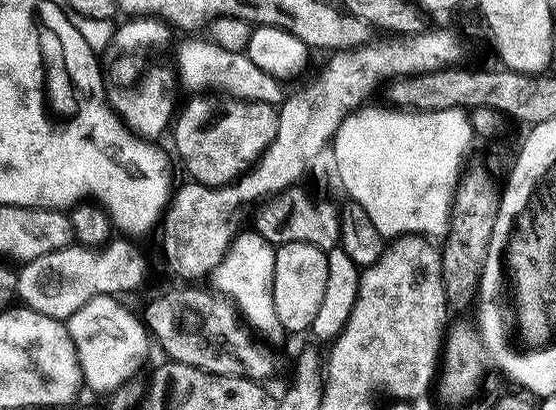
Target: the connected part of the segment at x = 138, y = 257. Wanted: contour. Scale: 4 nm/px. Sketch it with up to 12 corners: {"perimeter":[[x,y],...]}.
{"perimeter":[[130,238],[77,242],[17,269],[17,299],[66,321],[142,284]]}

